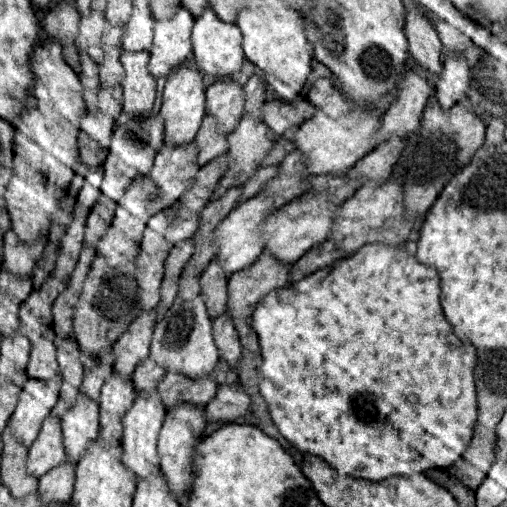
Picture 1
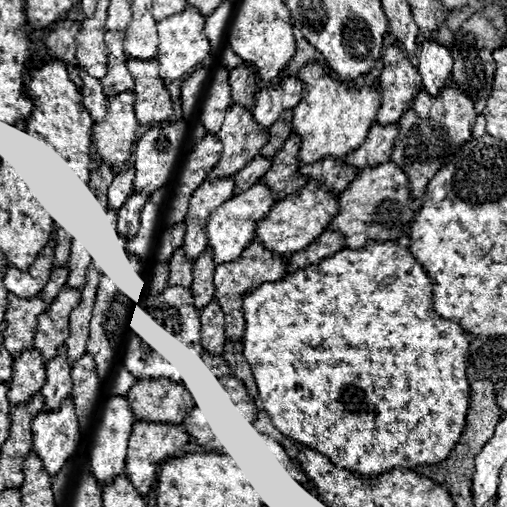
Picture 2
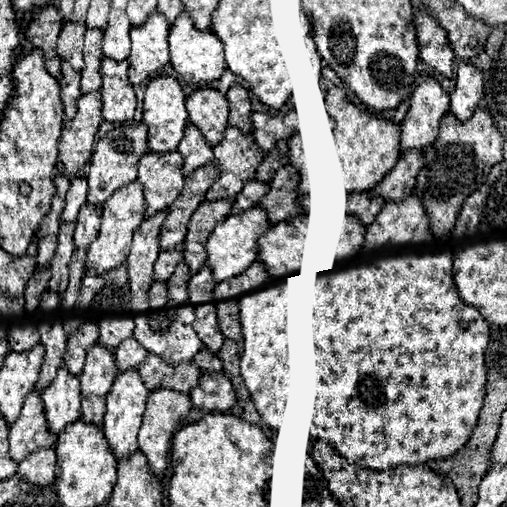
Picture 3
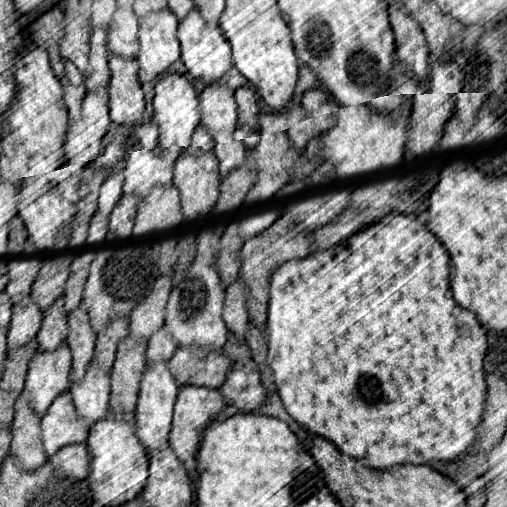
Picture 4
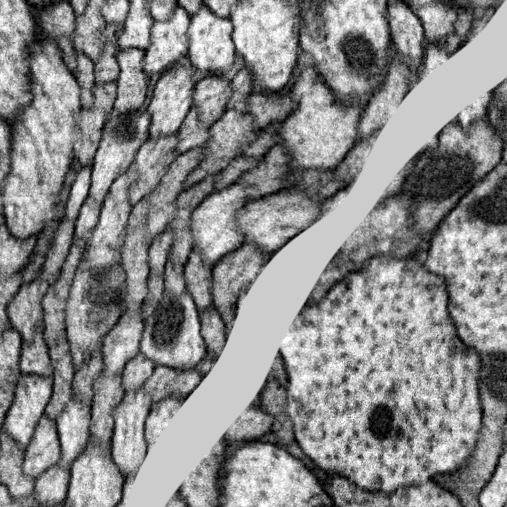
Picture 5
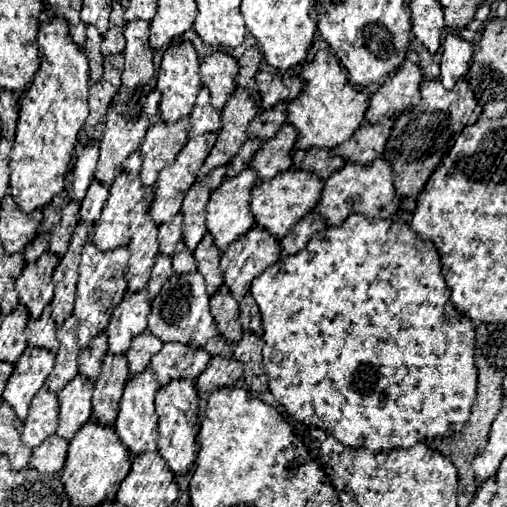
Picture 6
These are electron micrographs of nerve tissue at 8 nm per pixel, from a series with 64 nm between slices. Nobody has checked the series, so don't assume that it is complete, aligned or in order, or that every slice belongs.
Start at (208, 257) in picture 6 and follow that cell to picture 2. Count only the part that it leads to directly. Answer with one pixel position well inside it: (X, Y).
(203, 288)

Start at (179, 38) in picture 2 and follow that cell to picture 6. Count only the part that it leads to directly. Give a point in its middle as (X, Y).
(177, 10)

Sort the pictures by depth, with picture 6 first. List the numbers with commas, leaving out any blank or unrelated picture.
6, 5, 1, 3, 4, 2

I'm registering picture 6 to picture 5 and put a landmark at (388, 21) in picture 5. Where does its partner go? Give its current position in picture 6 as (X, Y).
(407, 5)

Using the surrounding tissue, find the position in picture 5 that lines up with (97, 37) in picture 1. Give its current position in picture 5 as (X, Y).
(92, 33)

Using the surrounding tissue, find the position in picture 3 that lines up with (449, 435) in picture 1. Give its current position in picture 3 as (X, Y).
(455, 423)

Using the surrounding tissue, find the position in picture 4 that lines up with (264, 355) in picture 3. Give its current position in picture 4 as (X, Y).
(290, 348)

